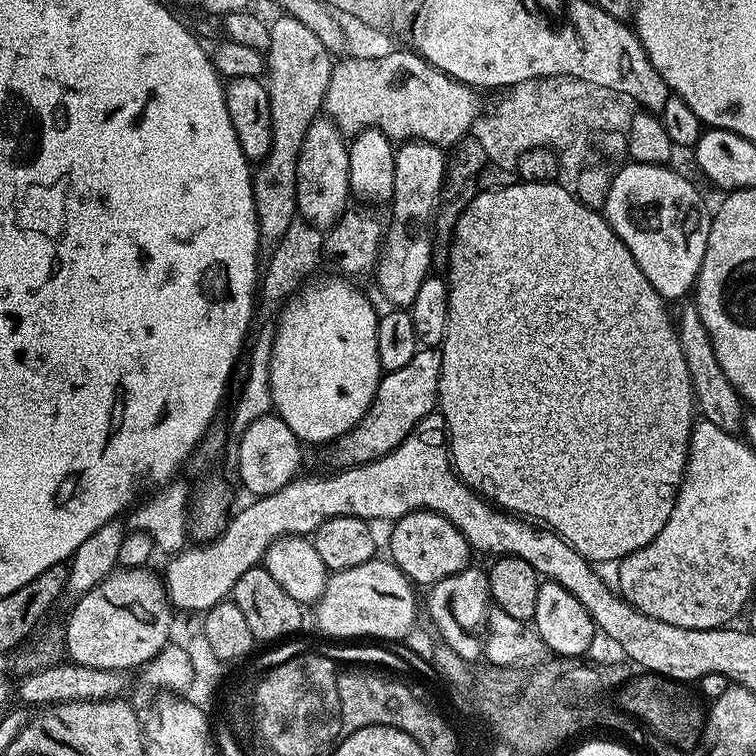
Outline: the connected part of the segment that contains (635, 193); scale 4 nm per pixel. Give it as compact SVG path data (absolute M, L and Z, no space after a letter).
M628 162L611 180L602 215L614 234L622 238L650 286L654 286L665 301L672 302L687 292L689 295L706 254L710 223L710 212L704 209L699 190L668 164Z

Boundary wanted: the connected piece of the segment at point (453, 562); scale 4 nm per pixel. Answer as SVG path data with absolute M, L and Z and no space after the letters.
M411 512L391 525L388 552L393 564L408 575L413 585L431 586L469 567L470 549L466 538L445 516L436 512Z

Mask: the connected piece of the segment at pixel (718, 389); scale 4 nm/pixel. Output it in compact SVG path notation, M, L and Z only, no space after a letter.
M688 306L678 316L678 331L682 354L686 358L686 366L690 370L692 379L692 392L696 396L696 407L699 415L705 420L714 422L722 430L735 433L742 424L742 401L734 386L722 374L722 368L718 366L718 358L714 358L714 348L710 342L710 336L706 334L706 326L702 326L702 318L695 306Z

